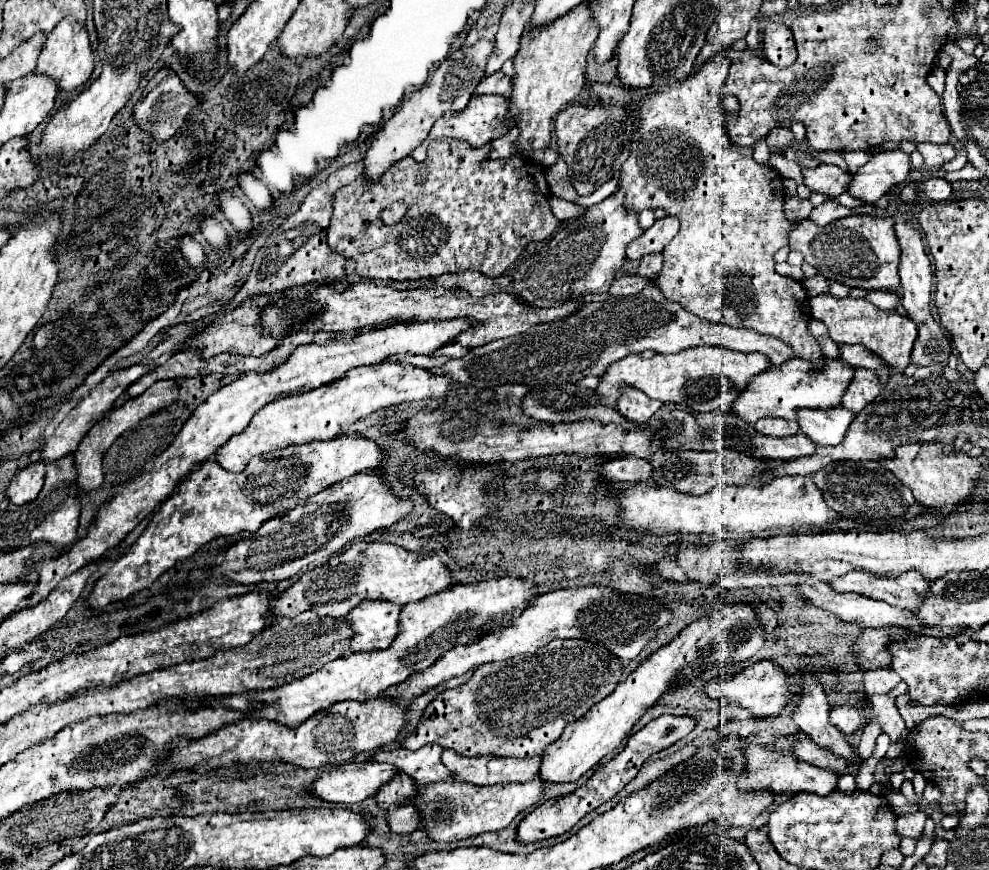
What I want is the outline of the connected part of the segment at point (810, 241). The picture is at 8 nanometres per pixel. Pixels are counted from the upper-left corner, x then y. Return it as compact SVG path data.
M848 215L826 227L818 227L808 219L792 223L790 249L800 251L804 261L814 265L828 281L838 281L848 287L860 289L898 289L898 265L900 245L894 233L894 219L872 217L872 215Z

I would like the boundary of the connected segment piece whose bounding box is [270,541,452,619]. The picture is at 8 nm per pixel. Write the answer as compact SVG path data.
M358 541L352 547L328 557L324 565L306 571L298 583L272 601L270 613L274 619L292 619L304 611L316 611L320 617L342 619L364 599L406 605L444 591L450 587L450 583L452 573L440 563L436 555L422 555L422 551L412 553L384 541L366 545Z

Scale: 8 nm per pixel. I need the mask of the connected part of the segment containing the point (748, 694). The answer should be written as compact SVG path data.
M756 661L750 667L744 667L742 671L734 675L722 675L706 683L704 693L708 699L716 699L722 705L732 703L742 709L748 709L756 719L766 719L766 717L776 717L786 703L792 697L792 677L786 675L780 667L776 667L772 661Z

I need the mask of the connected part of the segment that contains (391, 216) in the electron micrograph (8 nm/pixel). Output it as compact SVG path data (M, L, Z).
M398 201L398 203L388 205L388 207L380 213L380 219L382 219L384 225L398 225L398 223L406 217L406 213L408 213L408 205Z

